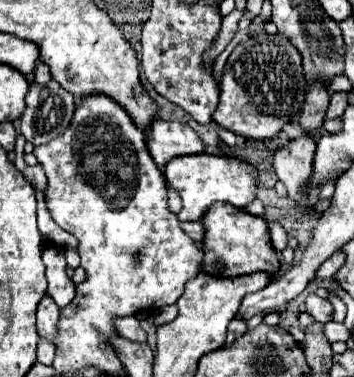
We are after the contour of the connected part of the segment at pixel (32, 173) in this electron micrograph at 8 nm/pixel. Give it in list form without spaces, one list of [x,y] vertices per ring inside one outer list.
[[[32,166],[32,168],[28,168],[28,170],[24,172],[24,176],[26,176],[34,186],[38,186],[38,188],[44,190],[44,186],[46,186],[46,176],[44,176],[42,166]]]

